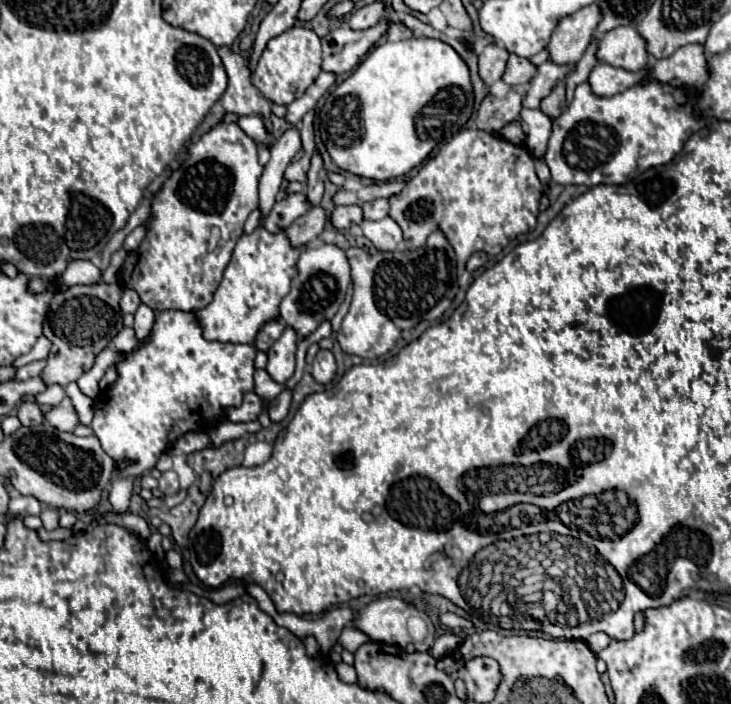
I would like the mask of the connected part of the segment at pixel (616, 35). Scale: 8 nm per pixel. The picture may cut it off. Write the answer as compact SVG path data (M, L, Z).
M618 27L598 39L596 59L636 73L648 63L650 57L646 53L644 39L636 33L634 27Z

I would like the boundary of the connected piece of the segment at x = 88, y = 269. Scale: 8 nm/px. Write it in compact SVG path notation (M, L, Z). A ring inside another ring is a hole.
M72 261L68 269L60 275L62 285L92 285L102 279L100 269L92 261Z

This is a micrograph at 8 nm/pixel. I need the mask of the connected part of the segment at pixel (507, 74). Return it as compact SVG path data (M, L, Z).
M510 53L502 81L512 87L520 87L520 85L526 85L534 77L534 73L536 73L536 67L528 59Z

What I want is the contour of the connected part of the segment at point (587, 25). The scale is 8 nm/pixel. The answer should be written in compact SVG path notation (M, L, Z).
M588 5L580 9L578 13L564 17L548 43L550 61L558 65L570 65L574 67L576 61L582 57L584 49L592 41L592 33L600 21L600 11L596 5Z

